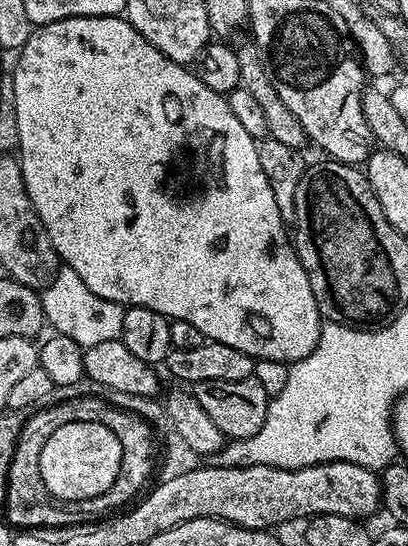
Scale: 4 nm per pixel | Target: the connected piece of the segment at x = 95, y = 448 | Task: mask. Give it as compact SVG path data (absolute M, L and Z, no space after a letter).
M92 424L69 425L57 429L49 440L45 440L41 452L41 480L45 480L45 488L52 499L63 498L96 498L100 492L109 489L115 483L115 476L121 468L121 444L115 441L115 434L109 428Z

